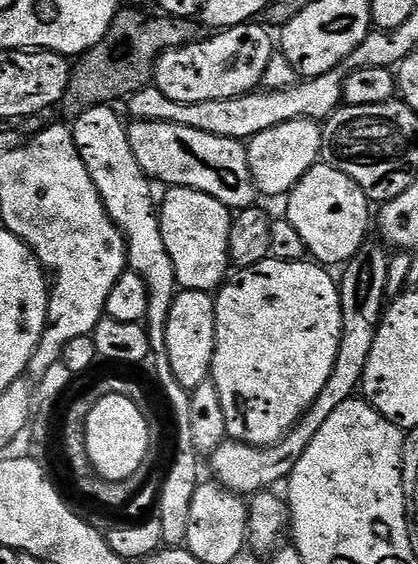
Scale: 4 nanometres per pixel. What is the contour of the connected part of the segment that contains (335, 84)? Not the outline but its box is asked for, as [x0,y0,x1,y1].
[126,68,344,142]

